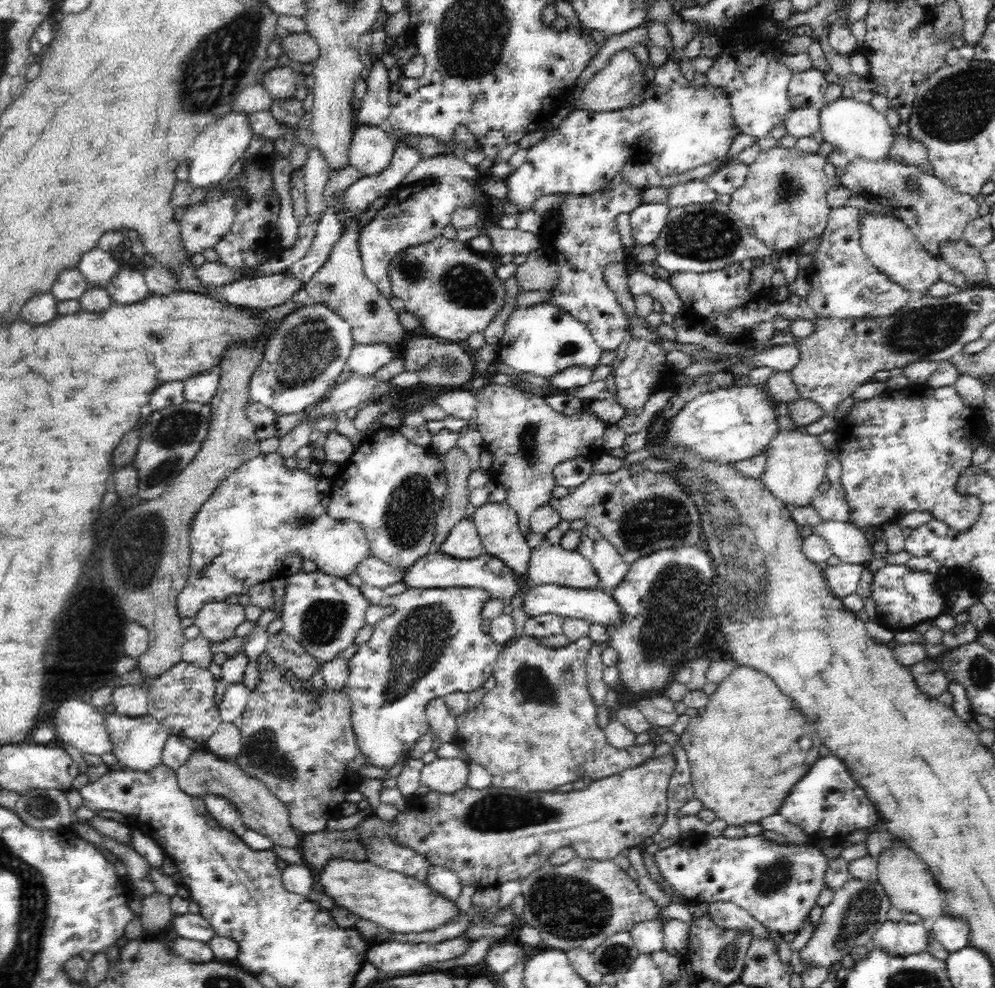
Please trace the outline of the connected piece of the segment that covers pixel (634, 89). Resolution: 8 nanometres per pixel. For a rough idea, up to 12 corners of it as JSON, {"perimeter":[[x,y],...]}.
{"perimeter":[[619,50],[574,108],[626,108],[645,89],[644,66]]}

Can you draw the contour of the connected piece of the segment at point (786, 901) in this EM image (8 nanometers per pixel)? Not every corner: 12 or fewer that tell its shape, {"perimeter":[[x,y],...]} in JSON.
{"perimeter":[[690,834],[654,860],[687,902],[797,933],[824,888],[815,845]]}

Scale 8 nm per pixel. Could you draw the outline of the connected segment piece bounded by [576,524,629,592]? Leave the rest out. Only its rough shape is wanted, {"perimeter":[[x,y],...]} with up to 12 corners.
{"perimeter":[[592,525],[576,548],[594,567],[611,592],[629,564]]}

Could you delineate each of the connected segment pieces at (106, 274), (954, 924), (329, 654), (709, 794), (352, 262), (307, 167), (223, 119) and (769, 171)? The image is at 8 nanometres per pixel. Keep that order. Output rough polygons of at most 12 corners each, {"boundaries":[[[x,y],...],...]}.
{"boundaries":[[[95,247],[77,267],[90,287],[106,288],[122,266]],[[944,914],[929,923],[950,953],[968,946],[966,921]],[[283,576],[282,630],[335,660],[370,604],[344,577]],[[736,666],[681,745],[730,826],[776,814],[819,758],[816,724]],[[359,218],[306,282],[350,324],[354,344],[404,354],[399,314],[364,272]],[[319,148],[303,166],[306,207],[316,226],[327,210],[324,190],[330,176]],[[245,111],[206,126],[186,158],[187,182],[218,184],[254,135]],[[776,145],[748,165],[732,214],[775,252],[820,239],[826,157]]]}

